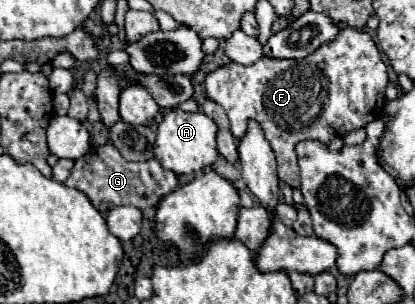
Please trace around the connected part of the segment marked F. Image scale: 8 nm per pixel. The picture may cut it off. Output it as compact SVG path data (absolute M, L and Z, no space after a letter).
M343 28L333 42L319 46L311 56L303 60L275 60L263 56L251 66L241 66L235 62L221 66L205 78L205 90L207 98L215 100L225 108L231 122L231 134L235 138L241 138L247 132L247 118L255 118L259 122L267 142L275 152L279 178L291 188L299 188L299 166L295 146L303 140L319 140L327 146L333 138L343 138L351 130L365 128L369 122L381 118L387 82L387 66L381 60L371 36L363 30Z

